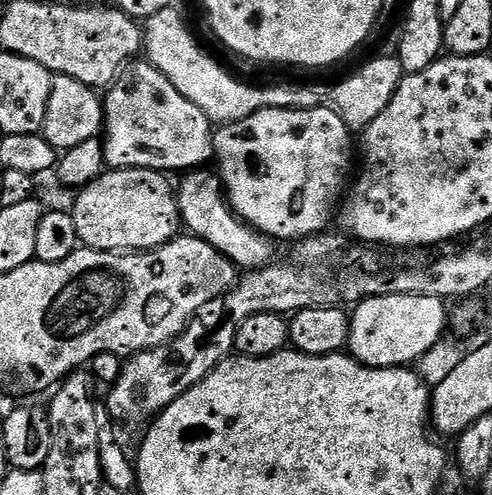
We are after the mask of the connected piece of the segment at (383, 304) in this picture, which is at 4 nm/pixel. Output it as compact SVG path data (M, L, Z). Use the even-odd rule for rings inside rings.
M371 296L369 300L362 300L355 305L351 313L346 348L368 368L412 366L422 358L422 354L445 339L449 324L449 309L445 301L438 298Z

